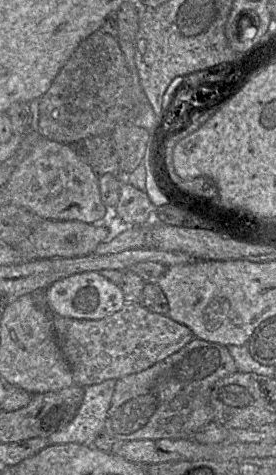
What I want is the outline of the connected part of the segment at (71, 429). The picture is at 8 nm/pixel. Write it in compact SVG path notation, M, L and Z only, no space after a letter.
M117 379L83 386L84 398L73 418L61 430L48 437L49 445L66 443L90 444L96 433L104 429Z

